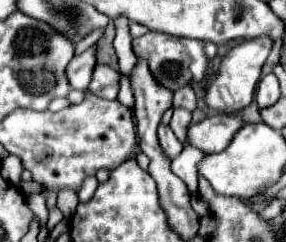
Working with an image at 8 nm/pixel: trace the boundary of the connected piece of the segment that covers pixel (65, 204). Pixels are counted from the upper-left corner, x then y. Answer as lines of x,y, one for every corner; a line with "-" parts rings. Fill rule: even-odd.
59,190
57,194
57,208
63,212
65,218
71,218
75,214
75,208
79,204
79,198
71,190

